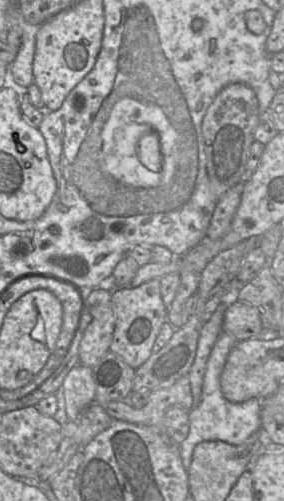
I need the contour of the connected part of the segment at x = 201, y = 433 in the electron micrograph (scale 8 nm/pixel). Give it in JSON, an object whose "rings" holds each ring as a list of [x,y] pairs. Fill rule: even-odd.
{"rings":[[[222,331],[218,337],[207,362],[201,400],[188,414],[190,423],[189,434],[179,445],[182,463],[187,471],[190,469],[193,451],[197,444],[203,441],[221,440],[232,445],[241,445],[261,428],[263,399],[252,398],[243,403],[233,403],[227,400],[222,392],[222,387],[219,385],[219,382],[221,382],[221,379],[219,380],[219,372],[220,369],[224,369],[230,352],[236,346],[233,343],[239,341],[232,334],[225,331]]]}

